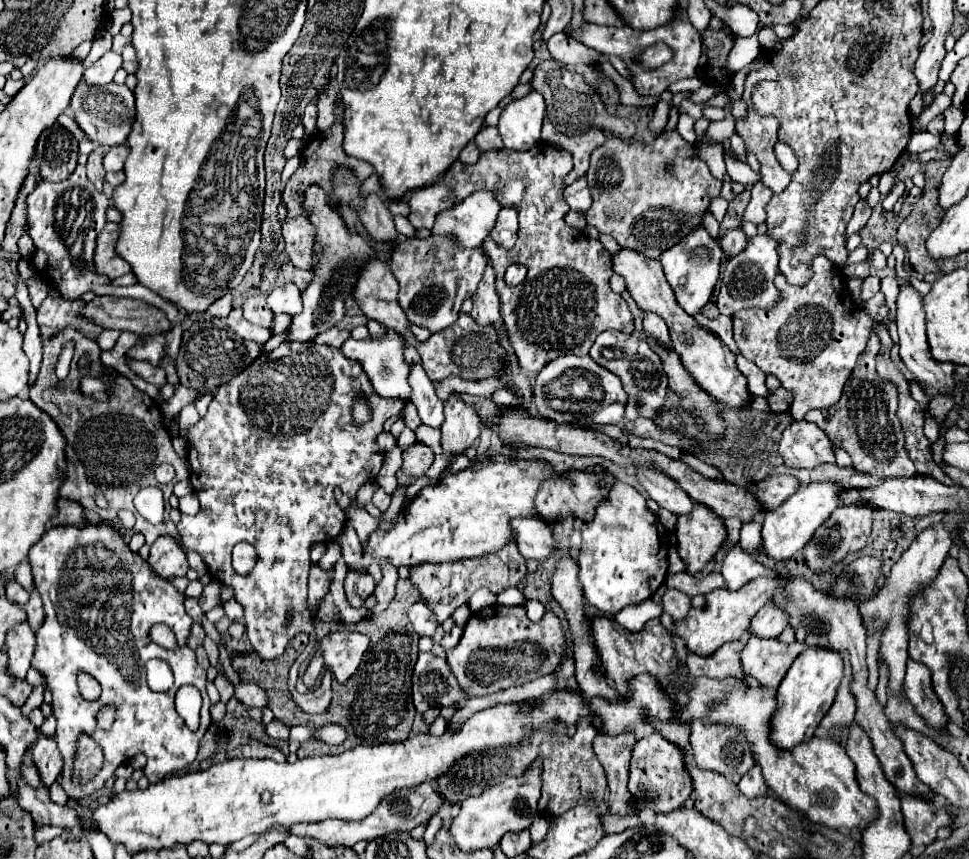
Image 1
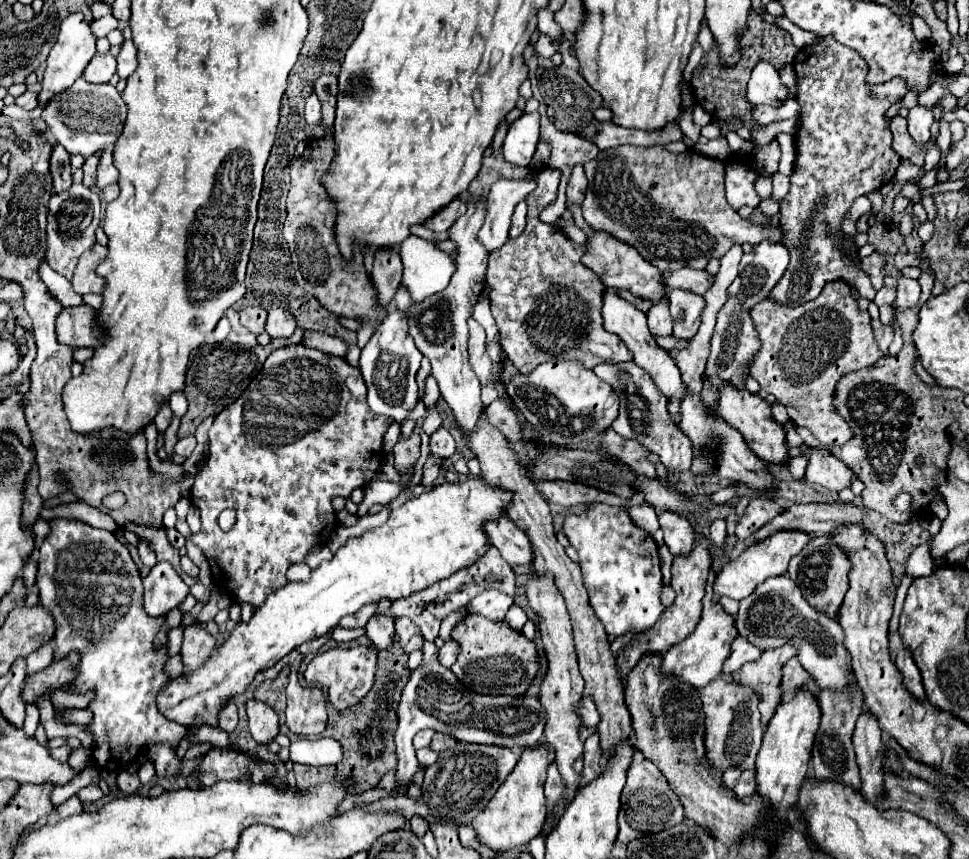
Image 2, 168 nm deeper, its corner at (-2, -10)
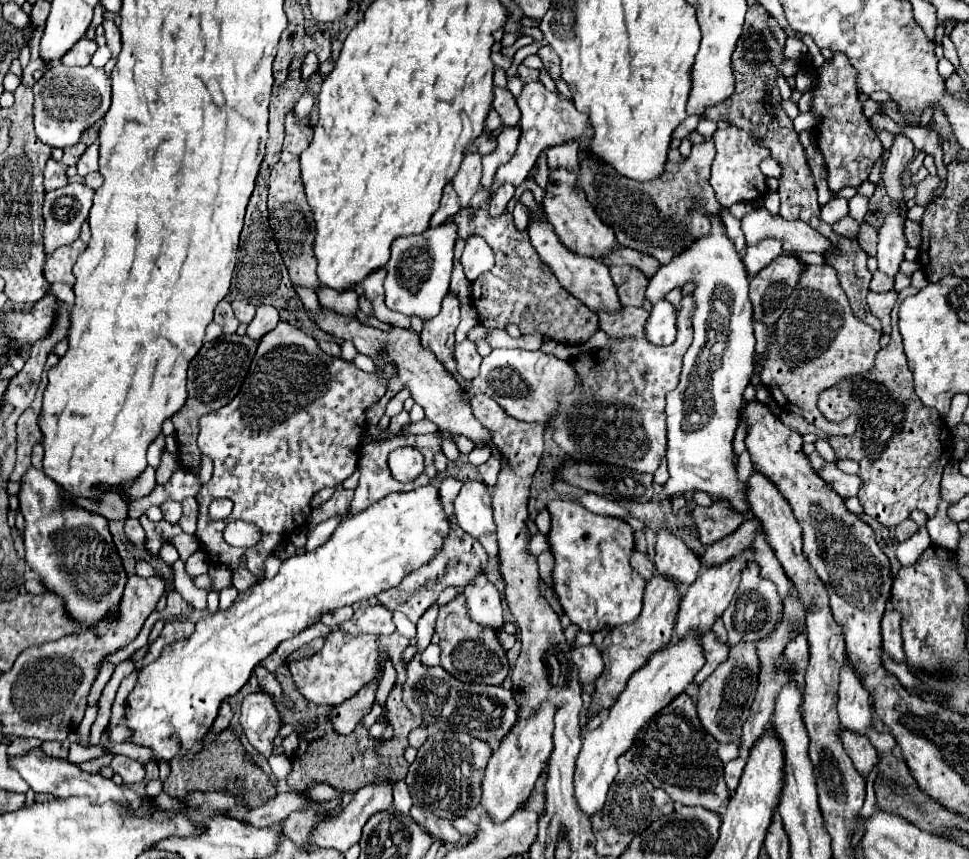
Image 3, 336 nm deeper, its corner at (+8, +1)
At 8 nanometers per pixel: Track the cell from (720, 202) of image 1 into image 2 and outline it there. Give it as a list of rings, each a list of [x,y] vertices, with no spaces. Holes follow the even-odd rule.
[[[681,268],[675,272],[665,272],[663,280],[665,280],[667,288],[685,288],[695,294],[705,294],[711,288],[711,284],[715,282],[715,276],[705,270]]]

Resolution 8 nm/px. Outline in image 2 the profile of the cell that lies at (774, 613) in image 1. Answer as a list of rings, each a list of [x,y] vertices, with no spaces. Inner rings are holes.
[[[737,636],[731,644],[731,654],[723,666],[723,672],[735,672],[739,670],[745,662],[751,662],[755,658],[759,658],[763,654],[761,648],[755,648],[755,644],[751,644],[749,640],[743,640],[743,636]]]

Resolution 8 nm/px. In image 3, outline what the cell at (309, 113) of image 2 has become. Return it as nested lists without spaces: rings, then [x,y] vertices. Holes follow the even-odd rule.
[[[307,53],[305,59],[303,59],[303,65],[301,65],[301,75],[303,75],[303,79],[307,81],[317,69],[319,69],[319,59],[317,59],[317,55],[315,55],[315,53]]]

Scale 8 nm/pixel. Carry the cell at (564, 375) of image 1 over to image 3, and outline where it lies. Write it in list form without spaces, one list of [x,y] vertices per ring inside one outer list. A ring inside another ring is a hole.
[[[493,349],[483,357],[479,375],[471,381],[471,389],[465,391],[465,397],[487,395],[497,401],[509,417],[517,421],[537,421],[547,427],[549,413],[557,409],[557,397],[571,393],[577,381],[573,367],[555,355],[525,349]]]

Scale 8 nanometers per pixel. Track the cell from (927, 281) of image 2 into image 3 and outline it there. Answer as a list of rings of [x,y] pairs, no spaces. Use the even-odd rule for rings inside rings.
[[[907,287],[899,293],[891,311],[891,343],[877,353],[873,371],[863,373],[861,377],[849,377],[833,389],[823,391],[819,397],[819,411],[829,421],[841,421],[859,411],[859,427],[853,435],[827,437],[821,431],[817,431],[817,435],[835,449],[837,459],[853,459],[859,463],[859,477],[863,481],[859,501],[865,513],[885,527],[897,527],[909,519],[913,509],[925,511],[931,519],[941,501],[941,473],[949,463],[949,429],[945,429],[935,409],[925,407],[917,399],[907,357],[903,353],[903,339],[897,329],[899,305],[913,293],[917,293],[915,287]]]

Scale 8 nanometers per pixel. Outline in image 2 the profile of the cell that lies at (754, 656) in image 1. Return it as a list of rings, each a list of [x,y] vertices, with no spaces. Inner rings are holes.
[[[791,658],[787,664],[783,664],[783,700],[789,700],[795,696],[797,688],[801,688],[811,676],[805,672],[805,668],[799,664],[797,658]]]

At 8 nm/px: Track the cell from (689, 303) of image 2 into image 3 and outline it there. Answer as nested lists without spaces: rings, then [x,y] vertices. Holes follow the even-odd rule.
[[[657,301],[645,321],[645,337],[653,345],[671,345],[675,341],[675,309],[669,301]]]

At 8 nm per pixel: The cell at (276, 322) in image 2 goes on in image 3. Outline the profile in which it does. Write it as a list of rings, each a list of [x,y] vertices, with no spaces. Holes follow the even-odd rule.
[[[261,305],[257,307],[257,315],[255,319],[249,323],[247,327],[247,337],[249,339],[261,339],[265,333],[269,333],[271,329],[275,329],[275,325],[279,323],[279,313],[275,307],[271,305]]]

